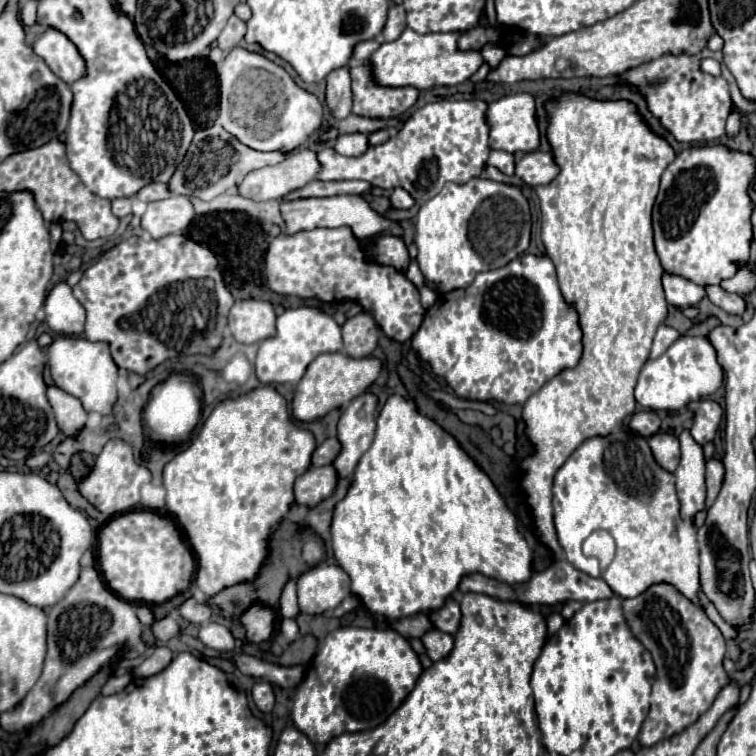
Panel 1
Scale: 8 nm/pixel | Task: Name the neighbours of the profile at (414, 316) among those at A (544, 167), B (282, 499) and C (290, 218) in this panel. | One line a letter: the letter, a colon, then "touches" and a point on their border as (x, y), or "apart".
A: apart
B: apart
C: touches (327, 228)

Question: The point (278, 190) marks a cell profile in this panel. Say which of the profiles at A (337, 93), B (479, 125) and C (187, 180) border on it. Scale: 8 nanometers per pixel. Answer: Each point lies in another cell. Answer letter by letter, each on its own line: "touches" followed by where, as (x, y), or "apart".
A: apart
B: touches (318, 163)
C: touches (261, 168)

